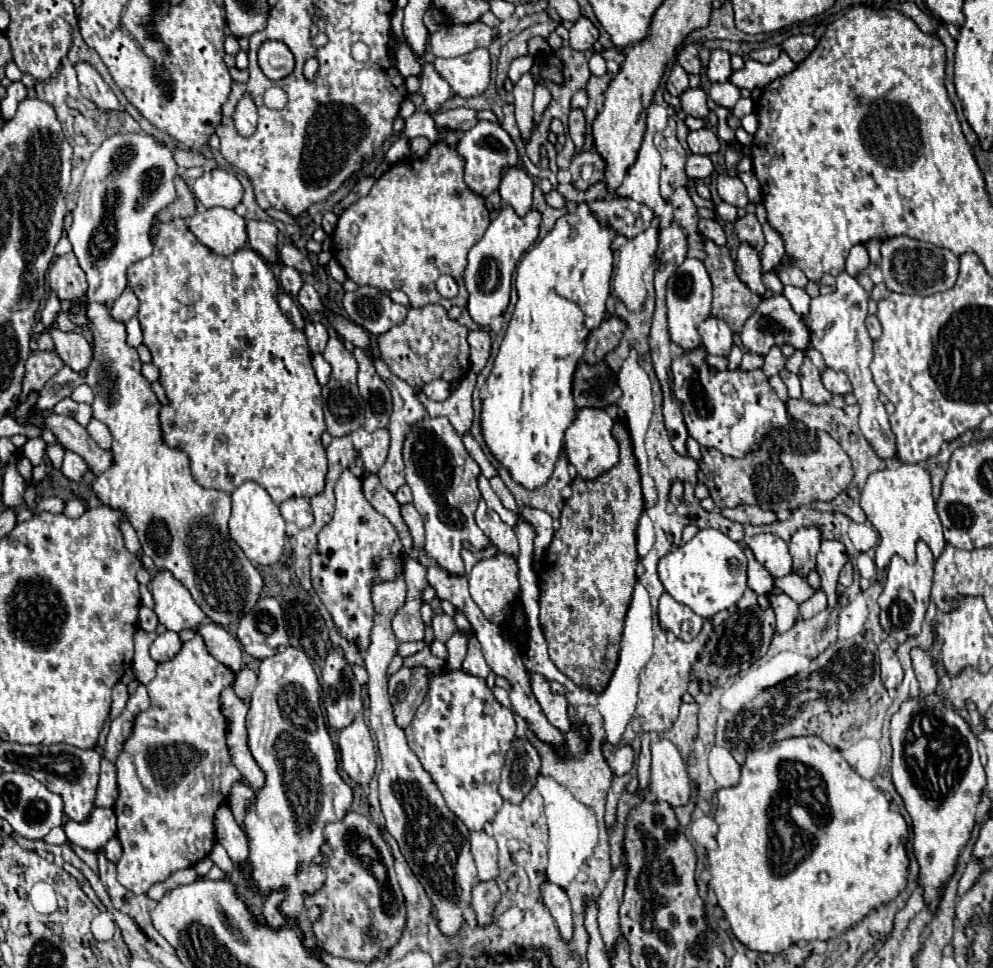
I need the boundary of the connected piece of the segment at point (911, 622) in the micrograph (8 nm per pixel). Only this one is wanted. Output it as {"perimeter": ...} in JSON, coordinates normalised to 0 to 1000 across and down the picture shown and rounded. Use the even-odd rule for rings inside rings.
{"perimeter":[[[923,560],[923,581],[913,583],[911,579],[897,579],[893,587],[893,601],[889,614],[885,616],[887,626],[887,647],[893,655],[899,655],[907,665],[913,657],[921,657],[927,653],[927,643],[932,638],[936,626],[936,614],[940,605],[940,583],[942,576],[932,560]]]}

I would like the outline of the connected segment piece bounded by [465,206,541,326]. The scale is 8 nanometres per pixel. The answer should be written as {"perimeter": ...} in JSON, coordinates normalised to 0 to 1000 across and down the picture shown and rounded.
{"perimeter":[[[507,213],[503,223],[492,231],[486,246],[472,258],[472,273],[468,277],[468,295],[472,302],[470,320],[482,337],[492,337],[496,326],[503,326],[513,316],[515,287],[525,264],[537,254],[543,244],[545,219],[535,215],[529,223],[521,223],[515,213]]]}

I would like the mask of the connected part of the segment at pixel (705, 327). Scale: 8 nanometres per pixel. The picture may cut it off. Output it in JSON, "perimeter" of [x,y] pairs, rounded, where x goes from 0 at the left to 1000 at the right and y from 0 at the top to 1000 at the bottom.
{"perimeter":[[[714,326],[704,335],[704,345],[708,351],[708,360],[714,366],[722,366],[722,368],[734,366],[738,349],[736,349],[736,339],[728,331]]]}

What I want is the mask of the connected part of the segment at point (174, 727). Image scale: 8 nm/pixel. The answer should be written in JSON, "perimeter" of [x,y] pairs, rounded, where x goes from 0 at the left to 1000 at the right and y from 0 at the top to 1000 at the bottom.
{"perimeter":[[[198,653],[194,661],[184,665],[174,682],[158,686],[158,698],[150,705],[152,729],[138,738],[134,758],[128,762],[124,777],[116,787],[120,824],[114,837],[118,841],[118,866],[124,872],[124,884],[118,890],[118,907],[136,924],[146,924],[154,911],[166,909],[182,897],[192,897],[210,884],[217,874],[215,845],[219,835],[229,829],[231,818],[239,808],[251,812],[233,787],[227,760],[229,742],[221,727],[223,715],[229,709],[235,709],[235,705],[237,694],[208,674],[208,667]]]}

